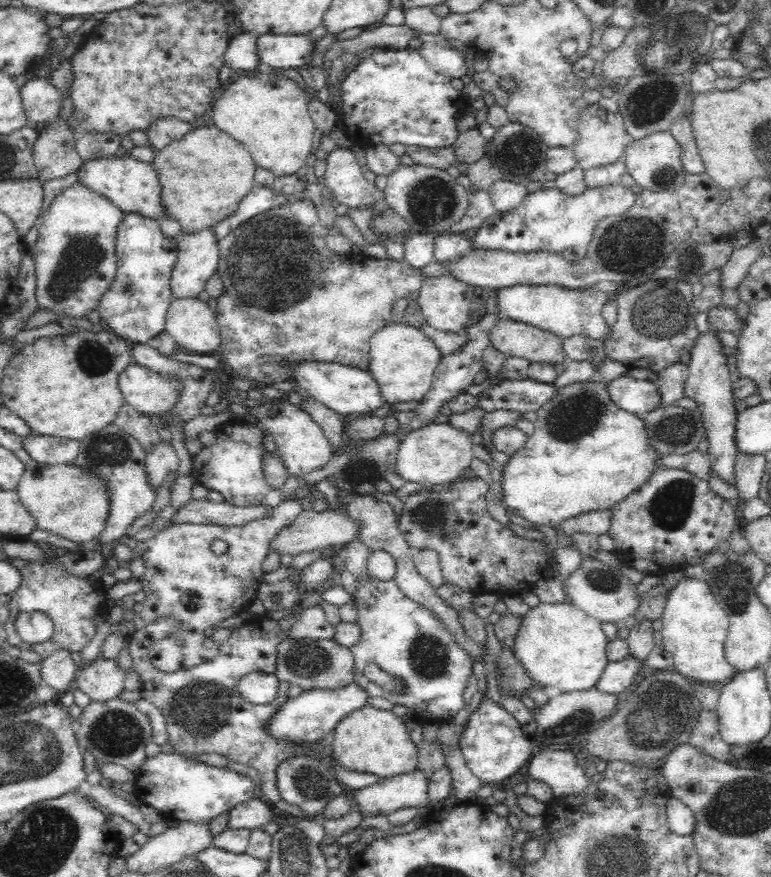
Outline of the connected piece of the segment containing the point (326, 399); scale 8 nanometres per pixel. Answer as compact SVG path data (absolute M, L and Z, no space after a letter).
M306 361L293 366L293 381L308 392L314 400L327 408L335 410L341 416L351 414L375 414L384 411L387 406L380 389L370 372L356 367L344 366L335 362Z

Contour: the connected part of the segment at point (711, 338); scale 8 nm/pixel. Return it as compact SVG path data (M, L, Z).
M716 331L700 333L694 346L691 348L689 360L689 376L685 384L685 396L697 402L697 410L700 412L704 432L709 442L709 453L707 457L710 468L726 483L733 485L734 482L734 463L737 451L734 433L738 424L738 411L735 409L736 400L733 398L732 383L733 378L728 369L727 357L731 351L718 341Z

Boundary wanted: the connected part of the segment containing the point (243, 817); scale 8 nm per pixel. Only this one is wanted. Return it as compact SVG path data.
M255 796L231 808L228 813L228 829L246 827L250 830L262 827L266 823L278 820L280 814L273 810L271 804Z

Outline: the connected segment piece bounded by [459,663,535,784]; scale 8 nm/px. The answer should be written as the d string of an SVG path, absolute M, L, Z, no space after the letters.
M481 663L473 664L473 674L478 679L478 692L484 694L484 700L466 721L459 736L459 746L468 769L484 784L501 783L505 778L516 774L532 759L535 742L522 730L520 723L510 712L502 708L498 702L487 698L487 676Z

